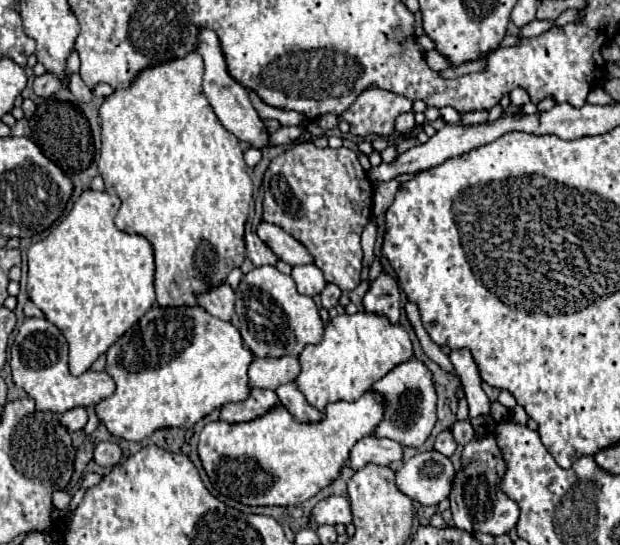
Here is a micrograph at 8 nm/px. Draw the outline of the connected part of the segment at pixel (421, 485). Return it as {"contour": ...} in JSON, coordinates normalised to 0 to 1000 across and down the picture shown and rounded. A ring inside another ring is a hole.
{"contour":[[[695,826],[673,829],[663,844],[656,844],[637,866],[637,884],[640,895],[663,917],[679,928],[702,928],[724,910],[731,873],[734,862],[724,840]]]}

